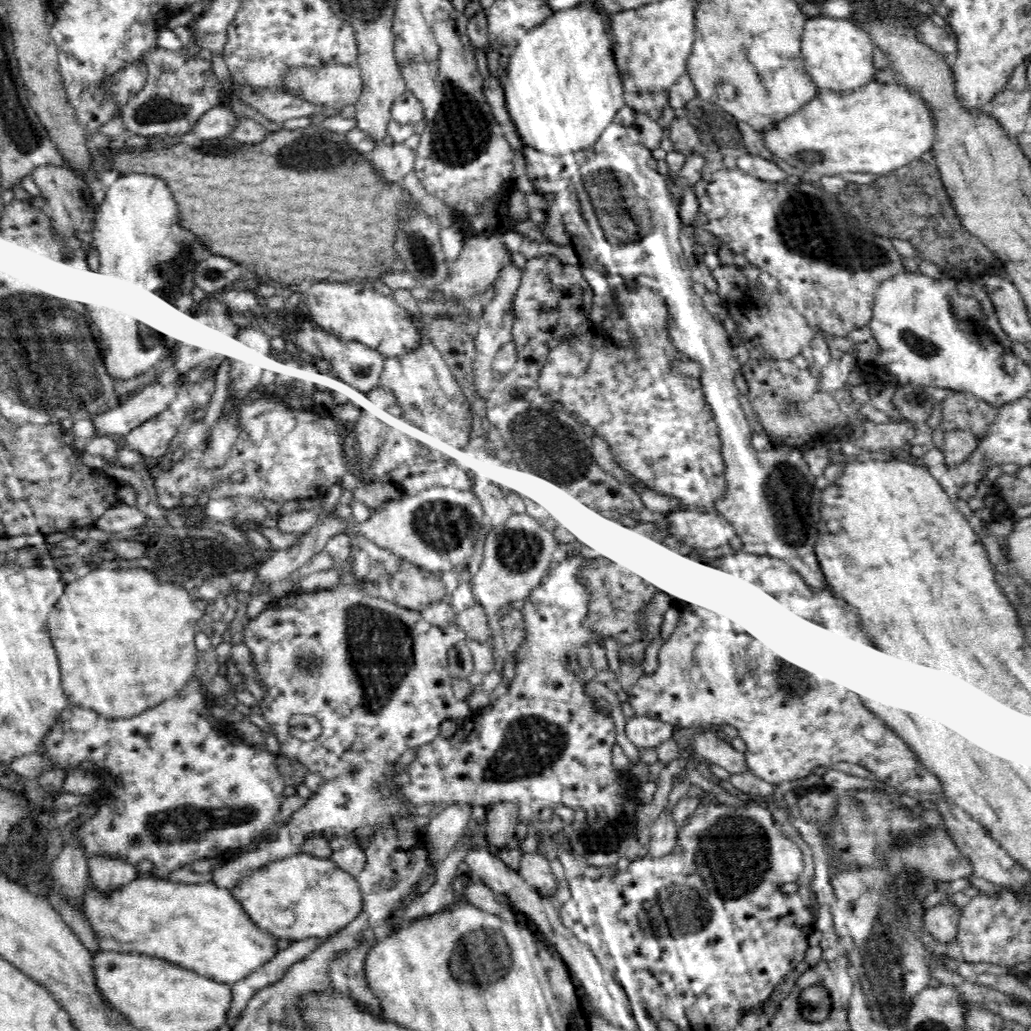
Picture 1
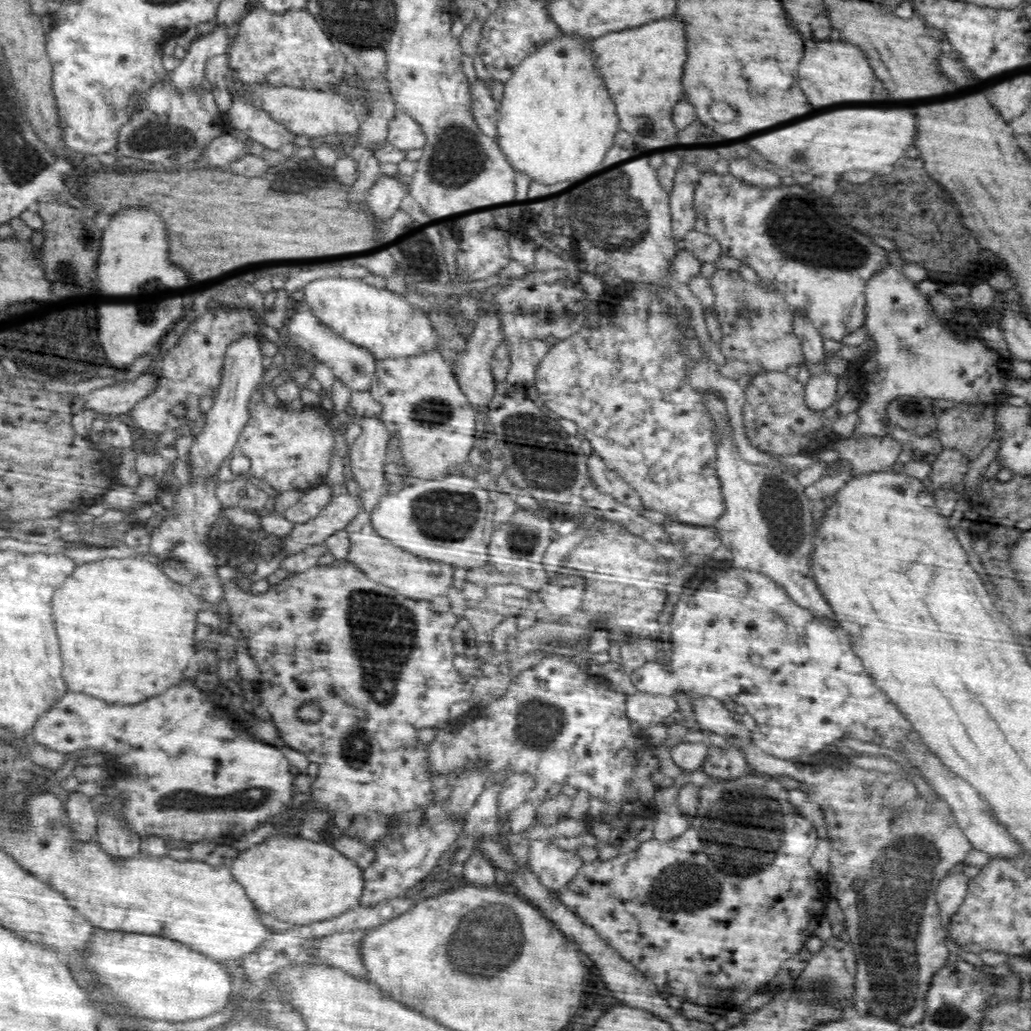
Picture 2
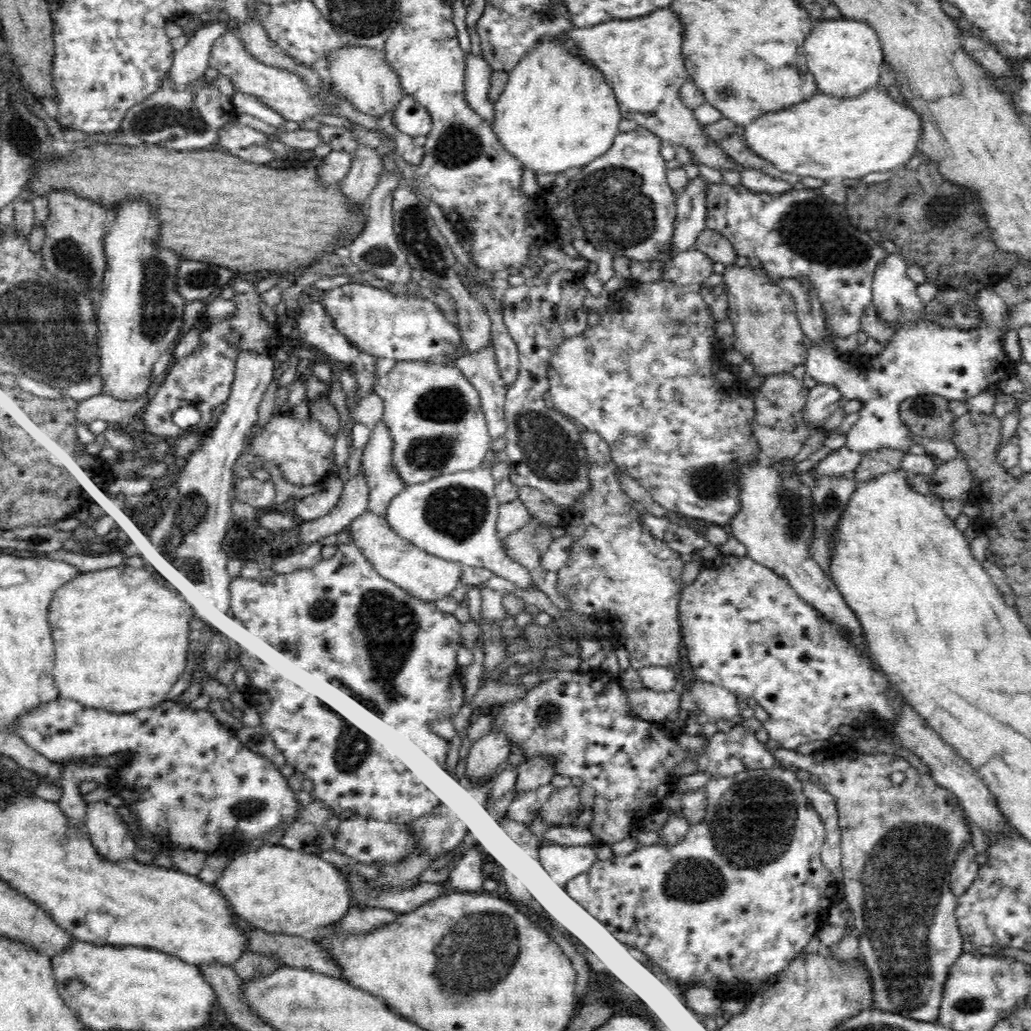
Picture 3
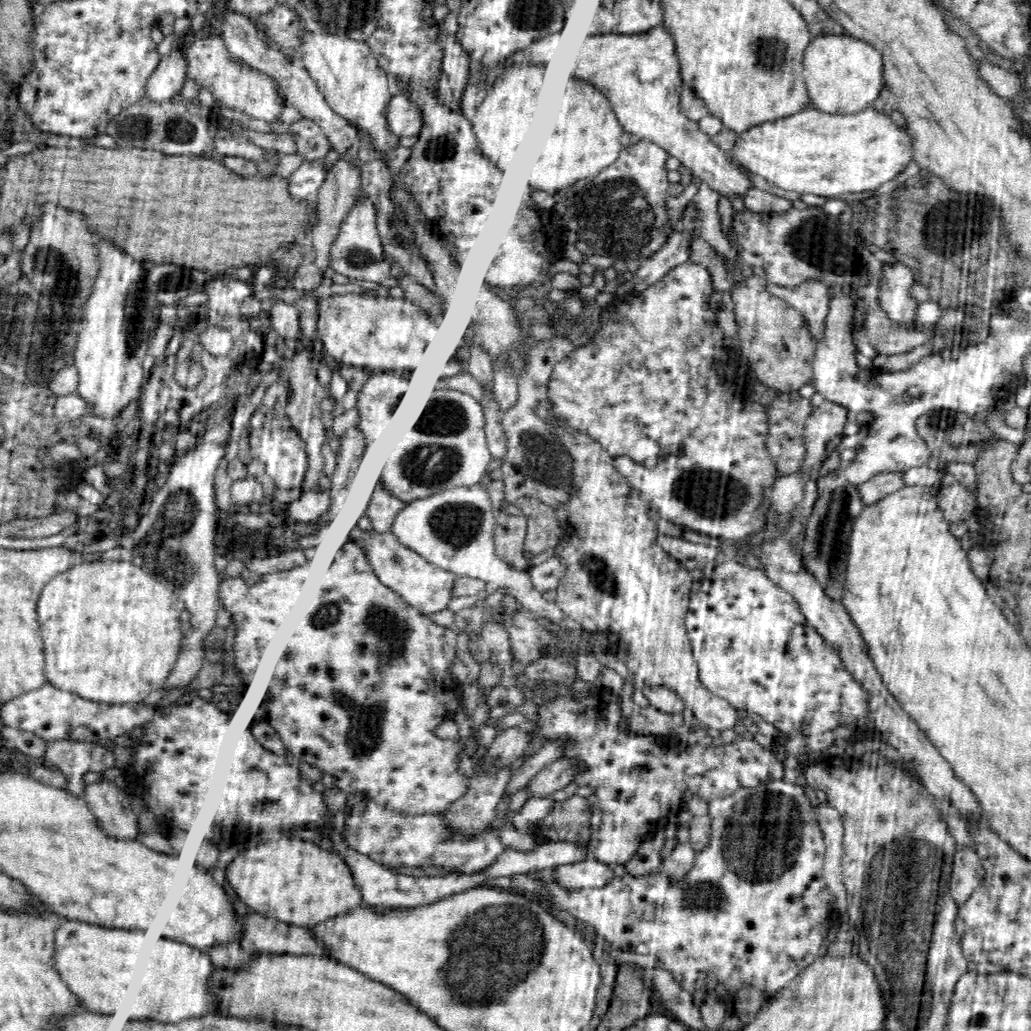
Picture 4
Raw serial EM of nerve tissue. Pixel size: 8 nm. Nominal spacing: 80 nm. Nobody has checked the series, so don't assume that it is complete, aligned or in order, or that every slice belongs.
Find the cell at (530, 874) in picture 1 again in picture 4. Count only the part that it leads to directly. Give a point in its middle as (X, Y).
(591, 873)

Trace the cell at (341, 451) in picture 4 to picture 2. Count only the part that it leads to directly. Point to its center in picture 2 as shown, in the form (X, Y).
(340, 513)

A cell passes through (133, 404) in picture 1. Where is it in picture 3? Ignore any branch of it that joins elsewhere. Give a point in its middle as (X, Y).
(98, 409)

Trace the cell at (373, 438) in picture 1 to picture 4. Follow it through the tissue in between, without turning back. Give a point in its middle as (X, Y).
(383, 507)

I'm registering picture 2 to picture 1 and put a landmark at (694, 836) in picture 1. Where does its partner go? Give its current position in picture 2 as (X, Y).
(702, 813)

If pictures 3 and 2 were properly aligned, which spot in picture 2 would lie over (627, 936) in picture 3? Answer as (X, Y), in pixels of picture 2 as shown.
(619, 942)

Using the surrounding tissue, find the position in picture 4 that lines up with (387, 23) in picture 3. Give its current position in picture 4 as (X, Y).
(369, 20)

